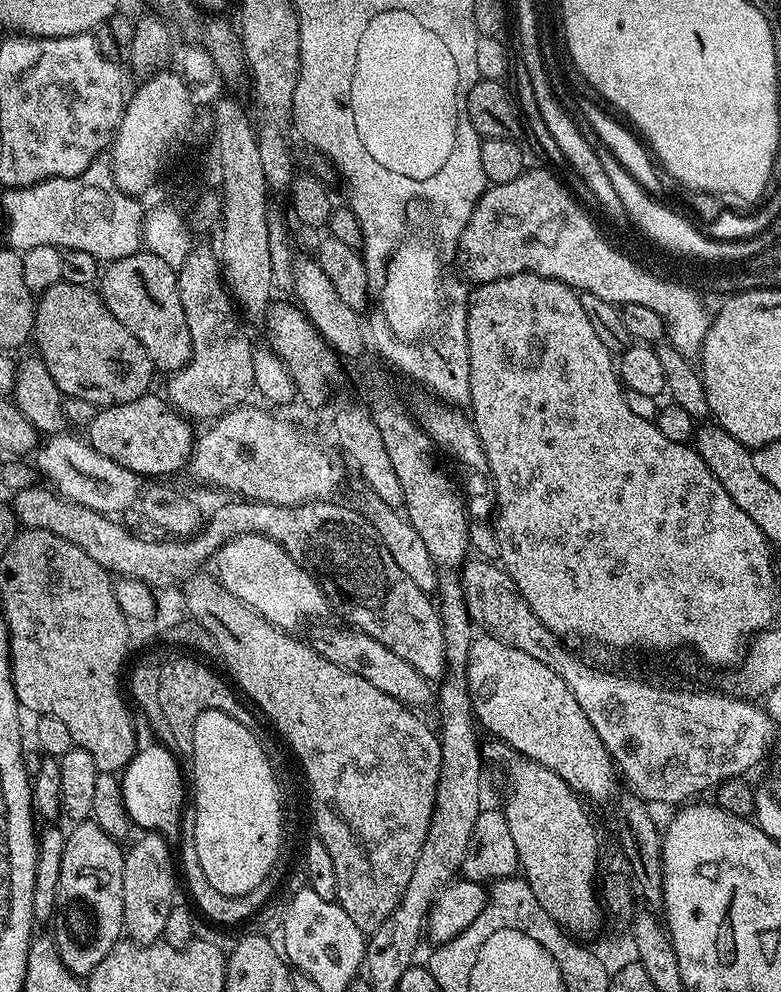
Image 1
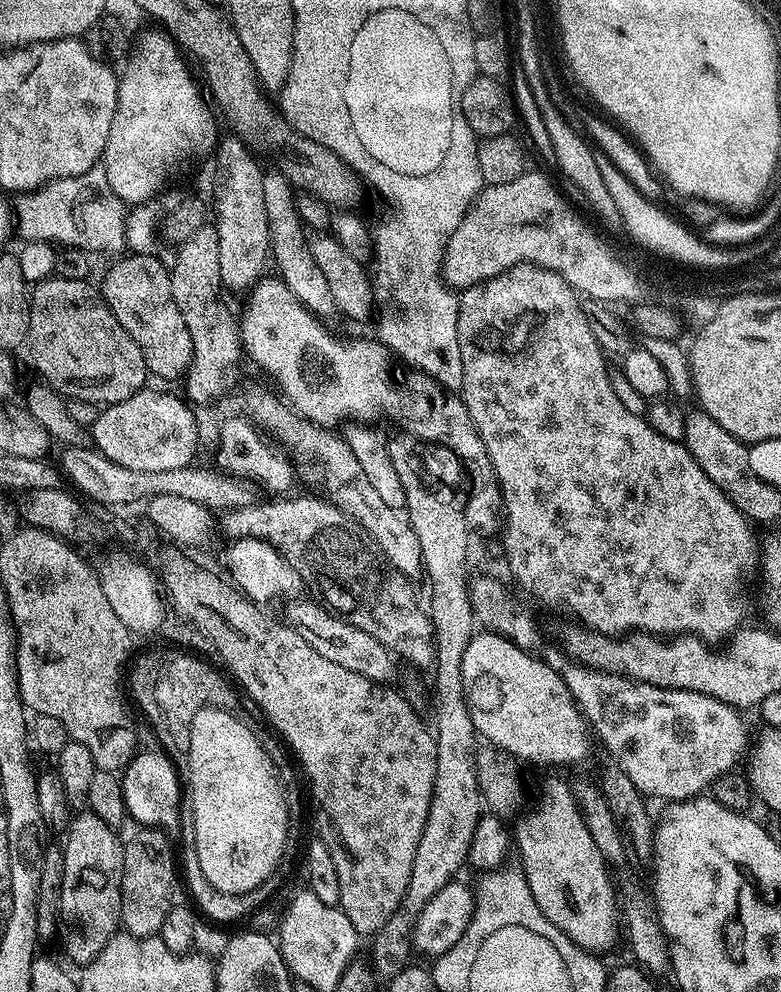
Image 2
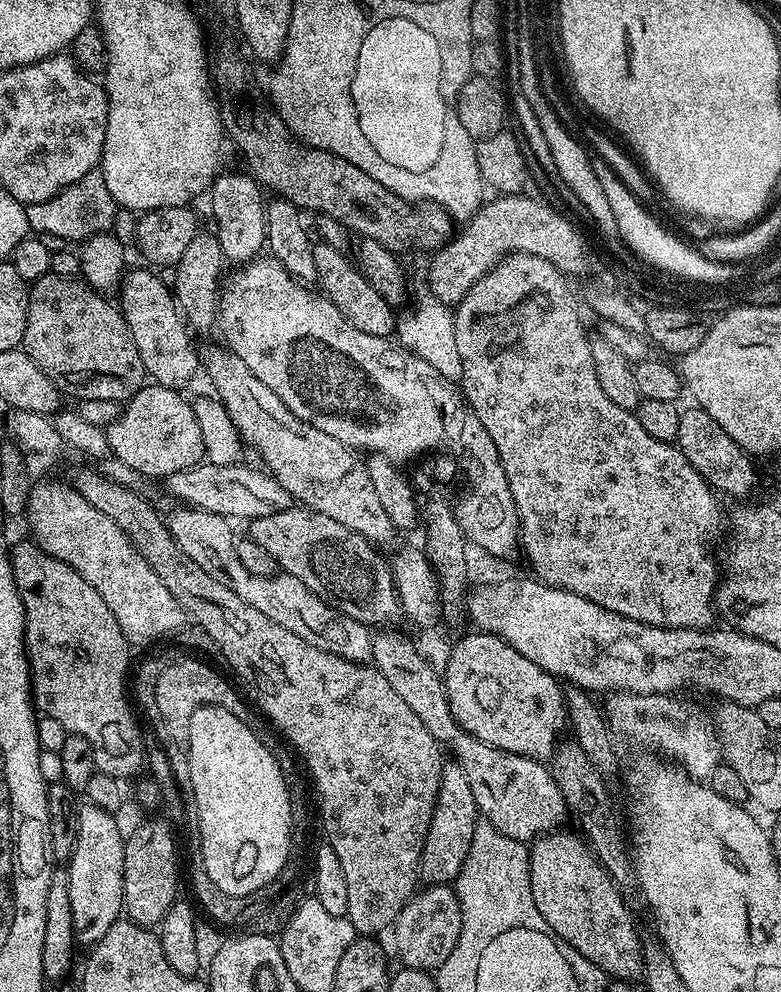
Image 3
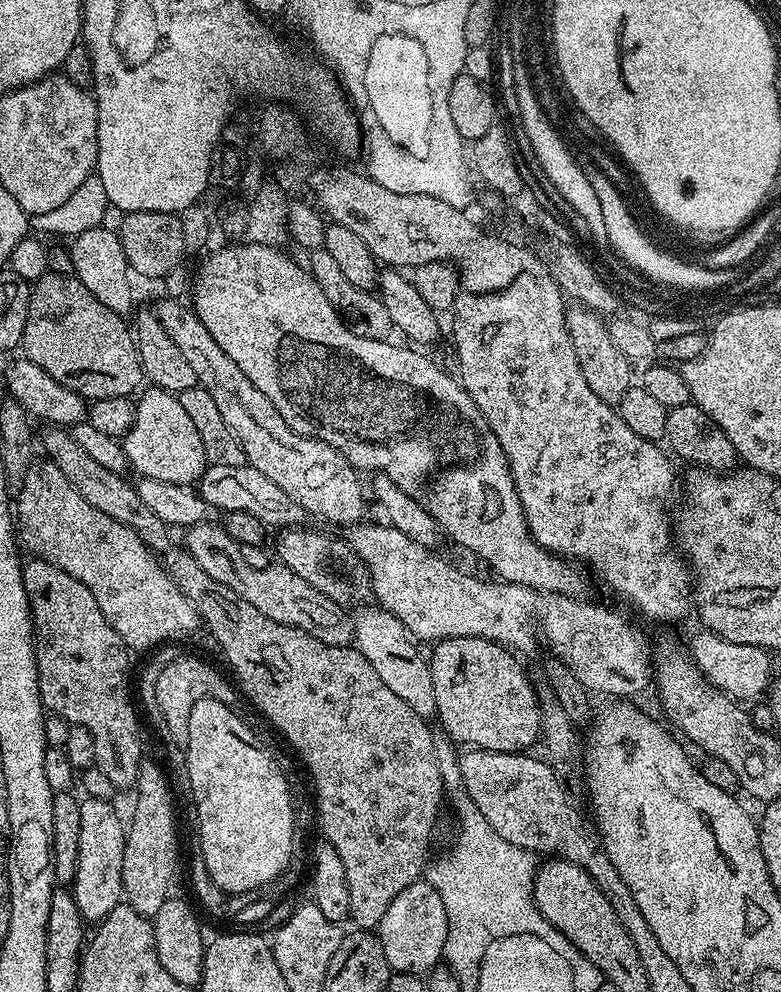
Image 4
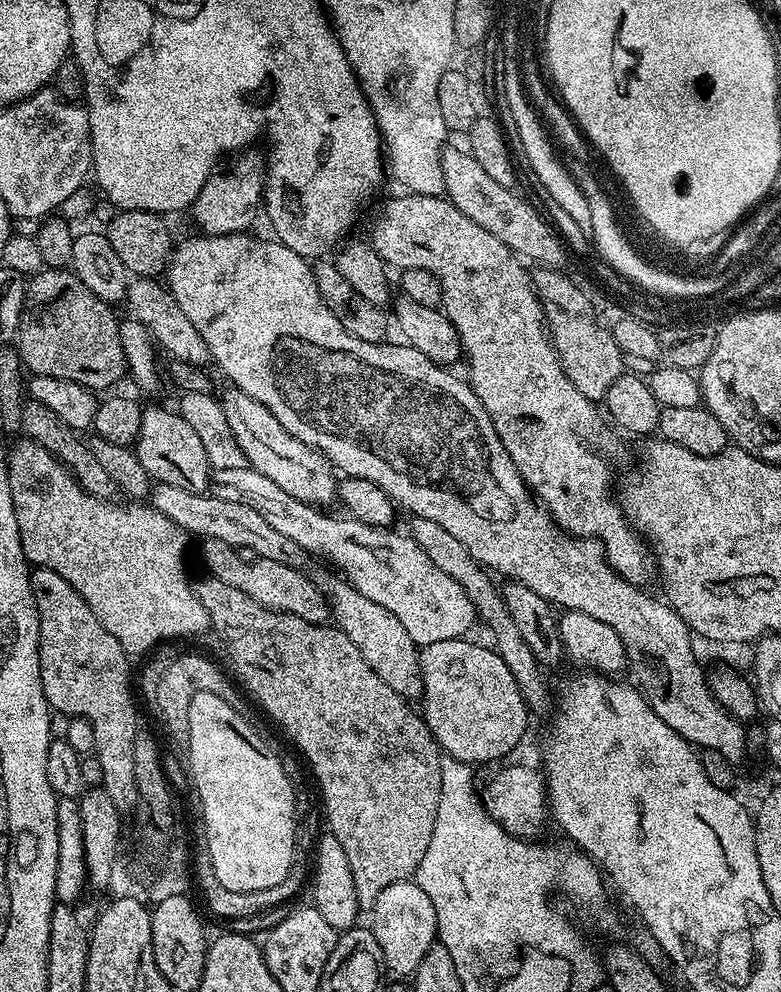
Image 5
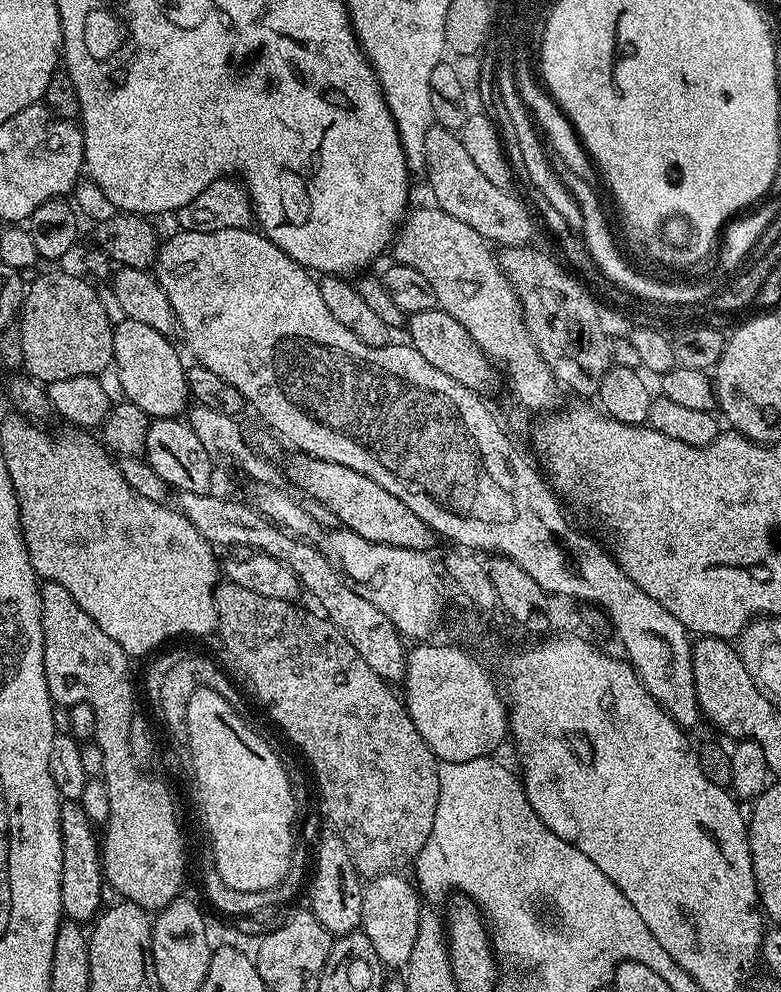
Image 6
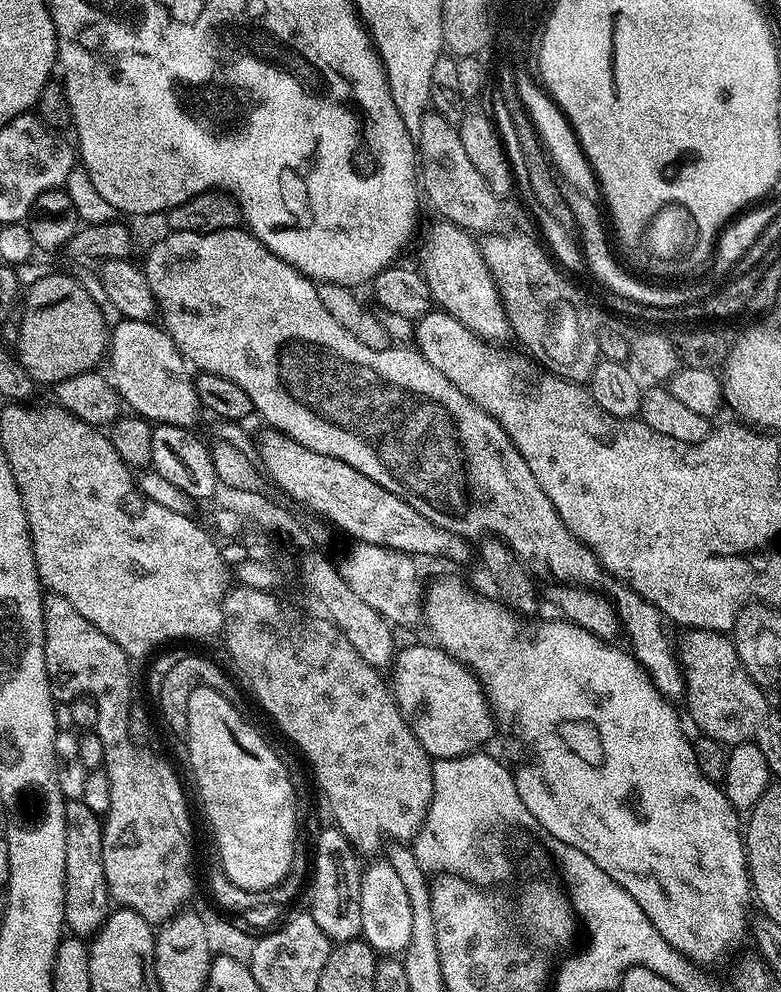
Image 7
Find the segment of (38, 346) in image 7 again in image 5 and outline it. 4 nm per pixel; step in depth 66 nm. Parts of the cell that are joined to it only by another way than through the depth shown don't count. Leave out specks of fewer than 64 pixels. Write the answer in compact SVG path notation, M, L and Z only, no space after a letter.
M49 268L27 281L24 313L20 319L18 351L23 367L32 376L49 375L82 386L112 390L126 376L119 326L113 305L91 292L71 270Z

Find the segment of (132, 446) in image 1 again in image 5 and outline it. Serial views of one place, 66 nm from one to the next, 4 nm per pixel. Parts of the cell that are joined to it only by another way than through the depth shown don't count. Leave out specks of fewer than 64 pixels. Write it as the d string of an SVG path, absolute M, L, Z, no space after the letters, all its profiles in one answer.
M145 407L134 451L138 462L142 462L146 474L155 483L170 483L196 493L209 491L213 468L207 462L205 447L195 433L194 426L190 426L179 411Z

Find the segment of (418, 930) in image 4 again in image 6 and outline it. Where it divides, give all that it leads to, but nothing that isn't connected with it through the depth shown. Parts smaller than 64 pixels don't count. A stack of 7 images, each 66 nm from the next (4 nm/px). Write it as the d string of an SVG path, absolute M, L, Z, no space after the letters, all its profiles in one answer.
M395 871L384 872L381 876L373 876L363 885L364 897L362 898L362 918L360 923L362 930L366 934L366 938L370 938L370 942L374 942L374 950L378 950L378 958L381 965L392 968L403 969L407 965L410 958L410 952L414 950L416 939L418 938L418 922L422 911L422 896L415 887L412 888L403 880L402 877L396 876Z

